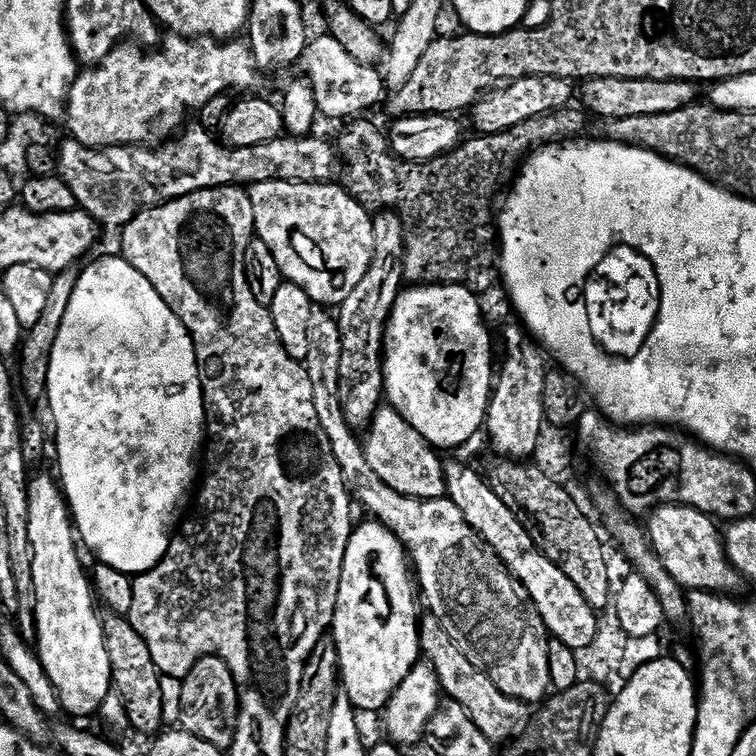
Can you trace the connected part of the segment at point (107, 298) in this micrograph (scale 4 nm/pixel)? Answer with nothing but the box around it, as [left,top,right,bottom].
[47,255,206,578]

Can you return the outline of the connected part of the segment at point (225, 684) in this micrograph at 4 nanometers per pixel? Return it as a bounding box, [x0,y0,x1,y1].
[179,656,240,749]

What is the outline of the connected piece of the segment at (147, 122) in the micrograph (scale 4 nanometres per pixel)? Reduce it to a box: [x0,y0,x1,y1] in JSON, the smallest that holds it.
[66,36,258,148]

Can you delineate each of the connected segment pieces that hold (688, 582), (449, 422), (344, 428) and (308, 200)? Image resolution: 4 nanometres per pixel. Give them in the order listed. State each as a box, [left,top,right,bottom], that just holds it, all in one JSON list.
[[646,504,742,594],[382,284,494,450],[306,310,552,706],[248,180,374,306]]

